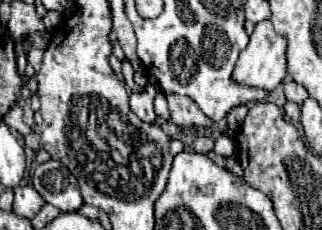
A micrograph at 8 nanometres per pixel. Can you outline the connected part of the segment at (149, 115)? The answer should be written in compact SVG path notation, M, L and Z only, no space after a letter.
M148 81L144 91L140 93L132 93L130 95L130 109L146 123L154 123L154 97L158 93L158 83L154 81Z

